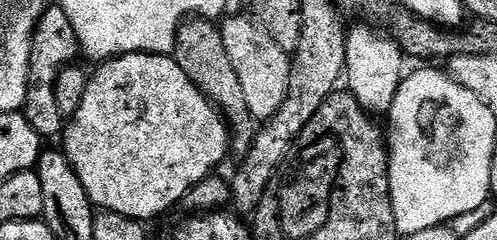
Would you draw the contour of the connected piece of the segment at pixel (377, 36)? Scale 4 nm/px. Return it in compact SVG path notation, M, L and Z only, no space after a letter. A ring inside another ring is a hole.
M369 24L348 27L345 35L345 74L349 78L348 93L357 97L364 110L374 116L388 115L391 104L395 100L395 92L399 92L401 80L407 73L406 55L388 33Z

